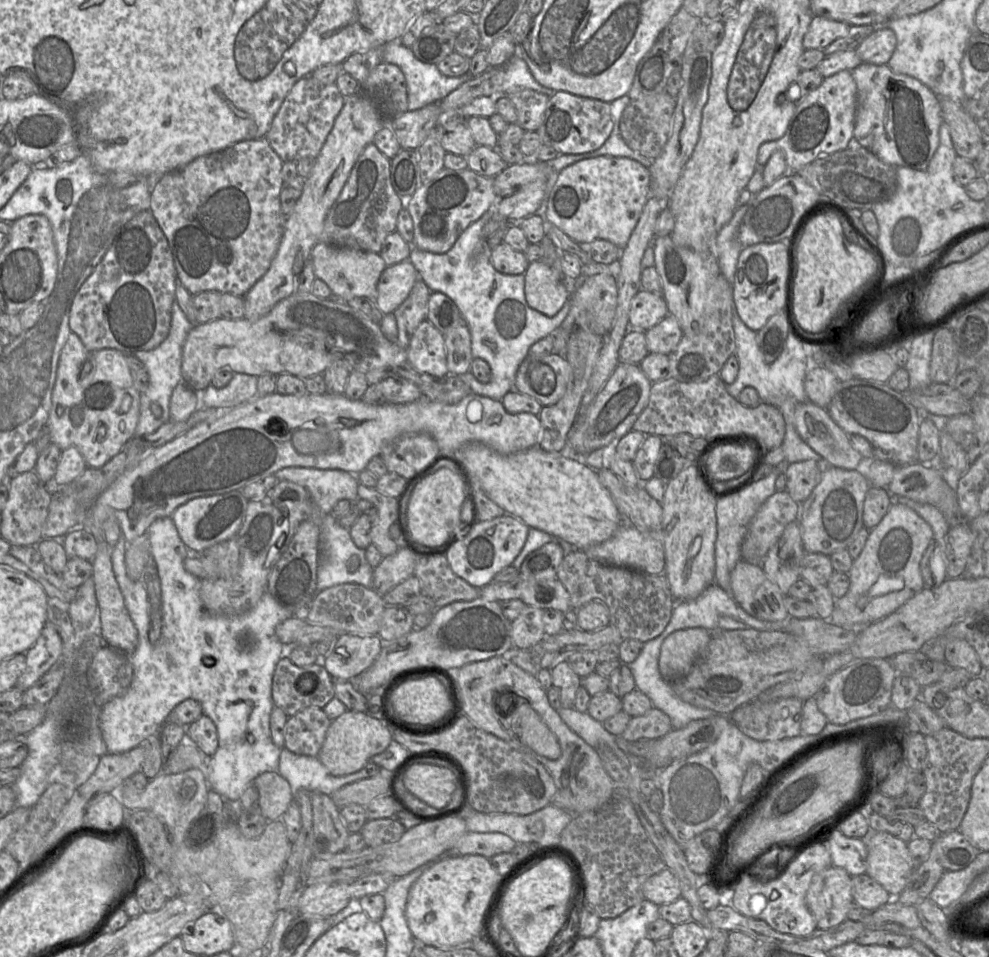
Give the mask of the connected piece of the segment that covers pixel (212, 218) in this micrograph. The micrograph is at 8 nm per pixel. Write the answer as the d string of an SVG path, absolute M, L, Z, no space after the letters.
M266 137L242 140L167 172L153 184L150 211L167 238L177 278L193 296L217 291L244 297L268 271L280 245L286 216L280 205L283 161Z

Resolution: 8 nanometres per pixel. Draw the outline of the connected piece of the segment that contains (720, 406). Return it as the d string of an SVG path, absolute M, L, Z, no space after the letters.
M719 374L702 382L680 382L672 377L652 383L649 402L632 427L645 435L670 437L680 433L705 438L706 441L720 436L748 437L767 451L782 445L786 424L781 411L768 403L746 407L726 390Z

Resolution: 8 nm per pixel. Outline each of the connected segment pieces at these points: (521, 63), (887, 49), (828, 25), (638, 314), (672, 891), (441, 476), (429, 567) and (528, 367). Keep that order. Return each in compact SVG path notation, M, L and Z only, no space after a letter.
M516 54L504 65L494 68L502 68L502 83L498 86L498 95L522 89L532 89L547 95L549 98L556 93L555 90L538 83L526 62Z
M879 25L855 49L863 63L885 65L896 48L896 35L886 25Z
M813 16L803 37L803 48L824 50L834 40L846 36L849 27L850 25L843 22Z
M640 289L631 301L629 325L632 329L646 332L668 314L668 307L662 294Z
M665 868L651 876L643 885L644 898L660 906L681 897L681 886L676 875Z
M442 468L423 479L413 490L407 506L408 532L417 546L441 546L457 526L464 501L461 478L451 469Z
M447 556L416 557L414 575L420 580L422 594L405 606L413 615L434 613L455 601L480 597L480 589L466 582L451 569Z
M529 354L517 370L514 390L536 399L543 407L551 406L564 396L571 377L565 357Z

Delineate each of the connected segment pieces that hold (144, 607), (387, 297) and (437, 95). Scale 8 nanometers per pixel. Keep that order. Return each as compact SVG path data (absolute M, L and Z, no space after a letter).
M171 517L155 520L148 529L150 552L157 565L162 596L162 632L156 643L149 641L149 614L146 586L142 579L132 580L126 572L125 552L128 542L121 536L112 549L112 567L124 598L125 606L138 632L138 645L130 656L133 677L128 689L106 703L97 716L99 728L108 754L127 752L150 738L159 735L173 709L186 699L198 701L203 714L216 726L218 748L209 760L207 782L226 801L238 801L253 780L264 772L278 772L290 784L294 792L307 790L331 796L345 785L377 775L381 768L369 761L361 770L345 776L334 776L318 757L294 754L277 747L270 732L270 714L274 707L272 681L278 661L286 654L287 647L275 634L278 624L294 617L291 610L281 606L265 592L256 606L239 615L216 615L208 612L200 597L200 579L186 571L184 560L197 557L199 552L189 550L182 541Z
M408 260L386 266L380 275L375 302L384 314L392 314L409 296L418 272Z
M399 41L383 45L382 61L397 65L404 73L408 111L421 109L431 103L439 103L470 78L468 74L459 77L445 76L435 64L418 60L412 49Z

